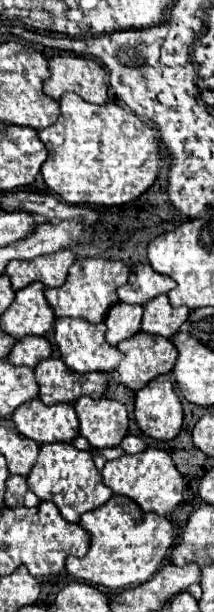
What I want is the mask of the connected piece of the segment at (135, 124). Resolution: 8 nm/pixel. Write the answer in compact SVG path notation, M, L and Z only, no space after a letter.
M74 93L60 99L60 109L60 119L52 127L40 129L38 135L48 147L48 159L42 163L44 181L64 201L72 205L126 205L154 185L160 171L160 135L152 123L144 125L134 113L116 103L92 105Z

